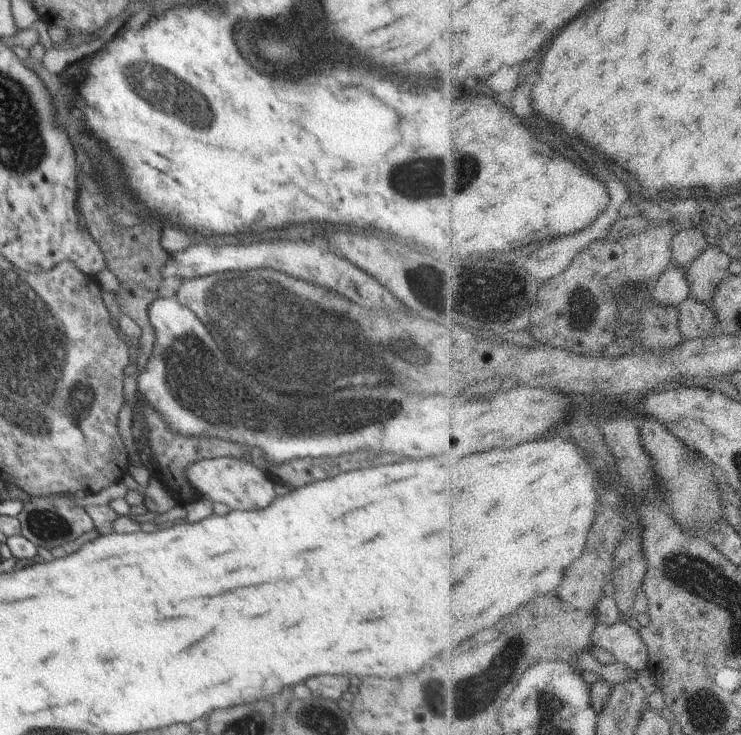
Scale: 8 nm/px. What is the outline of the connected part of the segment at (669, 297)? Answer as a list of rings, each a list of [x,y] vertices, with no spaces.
[[[670,264],[651,296],[658,305],[683,306],[691,296],[691,284],[685,271]]]

